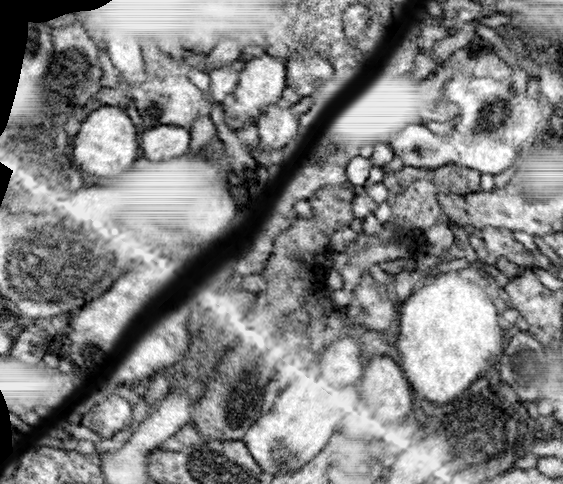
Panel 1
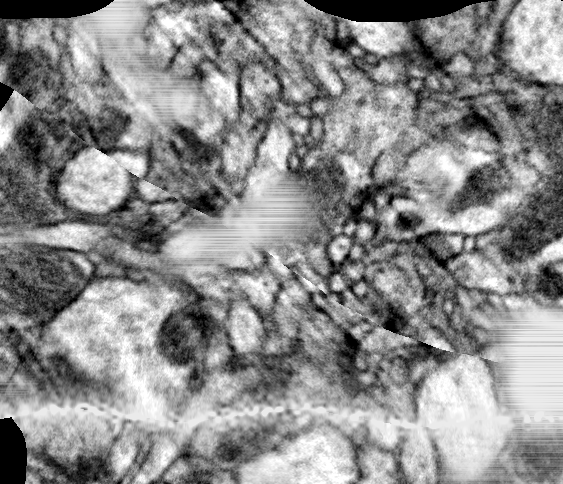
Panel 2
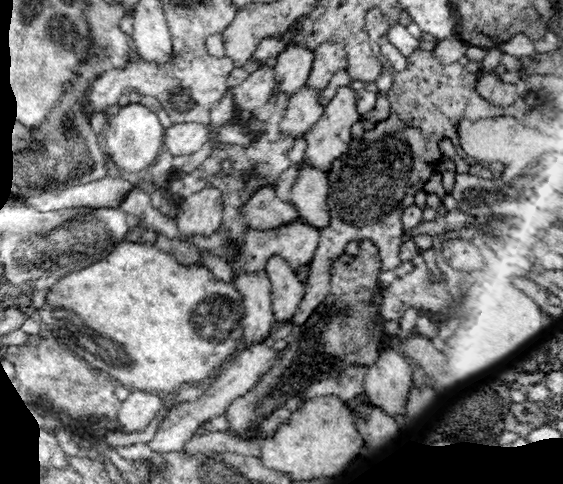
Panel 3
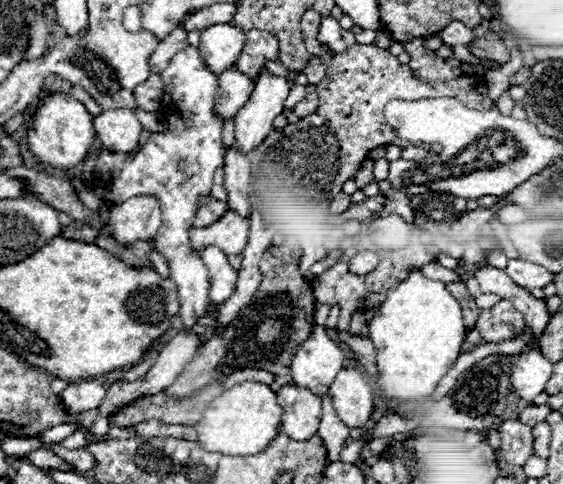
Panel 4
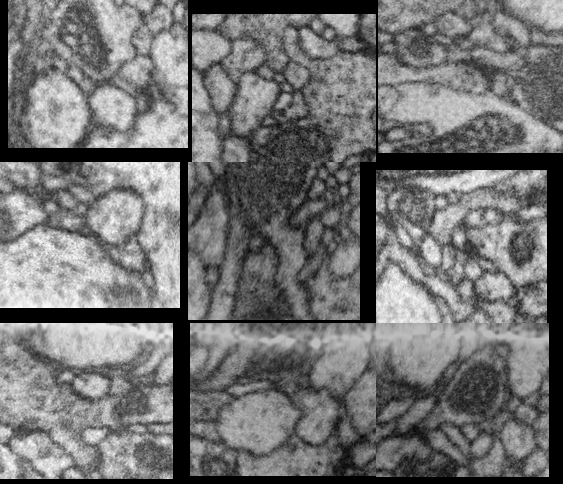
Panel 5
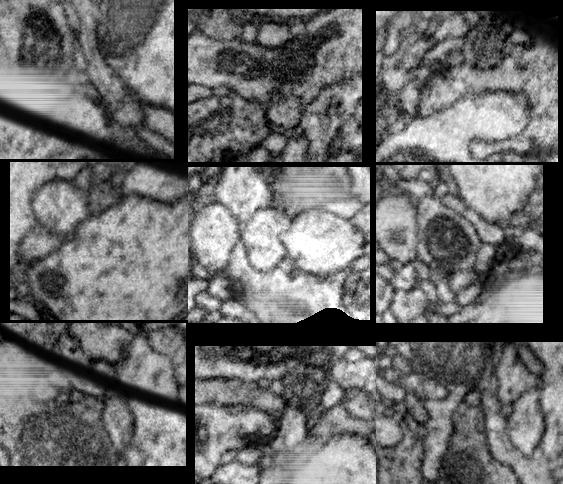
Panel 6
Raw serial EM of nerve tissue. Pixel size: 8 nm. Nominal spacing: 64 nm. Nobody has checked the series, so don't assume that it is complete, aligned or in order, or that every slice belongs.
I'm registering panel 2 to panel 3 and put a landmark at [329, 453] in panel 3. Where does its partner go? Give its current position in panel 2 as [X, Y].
[320, 481]

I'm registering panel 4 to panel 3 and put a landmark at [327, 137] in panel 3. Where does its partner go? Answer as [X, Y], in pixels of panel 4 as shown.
[251, 130]

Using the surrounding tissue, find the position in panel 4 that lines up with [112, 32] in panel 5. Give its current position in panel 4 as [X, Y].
[123, 55]

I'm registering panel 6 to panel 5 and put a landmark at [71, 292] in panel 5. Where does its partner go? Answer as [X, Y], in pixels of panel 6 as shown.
[107, 274]

